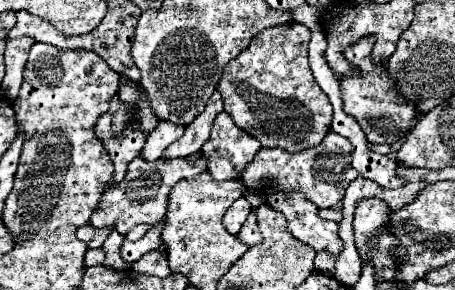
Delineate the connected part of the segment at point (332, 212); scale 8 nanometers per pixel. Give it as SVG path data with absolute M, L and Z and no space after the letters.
M338 203L338 205L334 205L334 207L328 207L328 209L320 209L318 215L320 215L322 219L332 219L332 221L340 223L340 219L342 219L342 203Z

